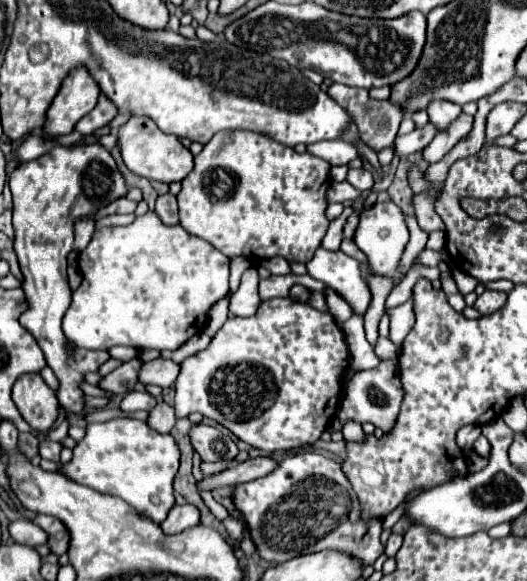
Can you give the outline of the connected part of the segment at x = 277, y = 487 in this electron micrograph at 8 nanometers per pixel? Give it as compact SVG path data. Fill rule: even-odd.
M317 452L287 456L275 472L235 486L231 500L245 518L259 556L267 562L281 564L301 554L341 550L373 564L385 550L379 538L383 520L361 518L361 502L347 482L341 462Z

